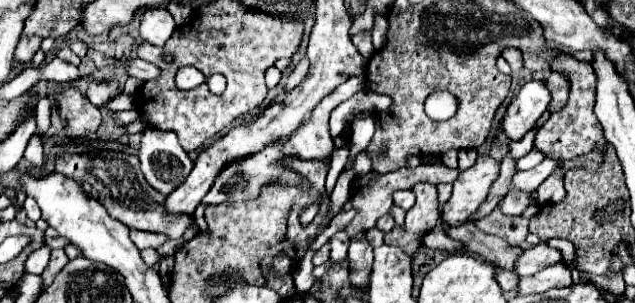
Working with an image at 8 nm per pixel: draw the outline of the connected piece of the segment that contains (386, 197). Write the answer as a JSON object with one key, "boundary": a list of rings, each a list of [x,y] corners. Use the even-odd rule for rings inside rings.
{"boundary":[[[434,162],[434,164],[420,164],[416,168],[400,168],[400,170],[390,172],[390,174],[368,172],[364,176],[358,176],[354,180],[354,186],[352,186],[352,206],[356,210],[356,216],[350,222],[350,238],[354,238],[358,232],[366,232],[366,230],[370,230],[370,228],[376,226],[376,220],[392,208],[392,194],[396,190],[408,190],[416,182],[422,182],[422,180],[430,180],[432,184],[454,182],[456,176],[458,176],[458,170],[446,168],[444,164],[438,164],[438,162]]]}

